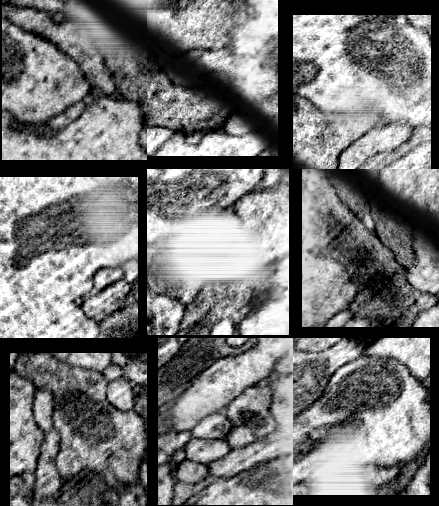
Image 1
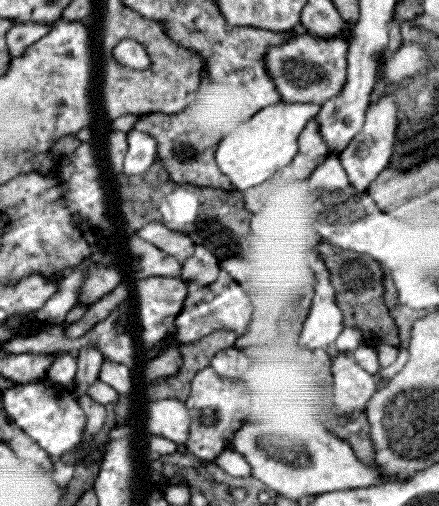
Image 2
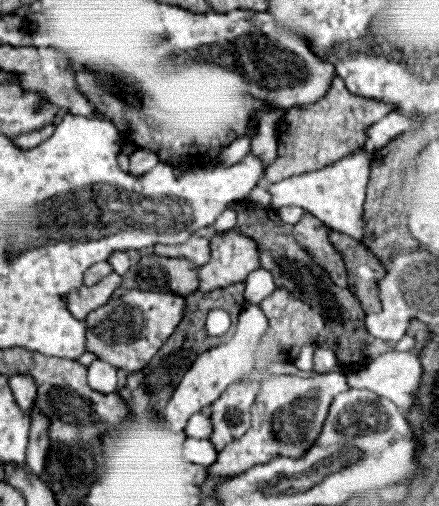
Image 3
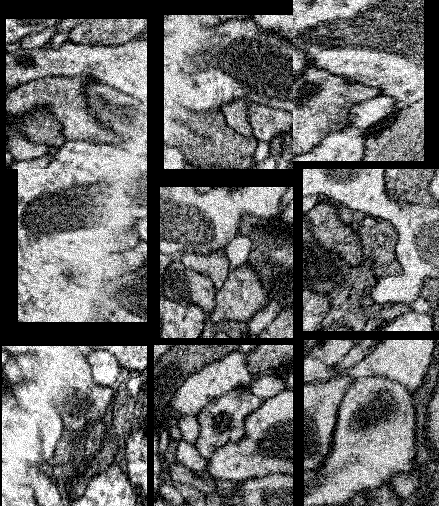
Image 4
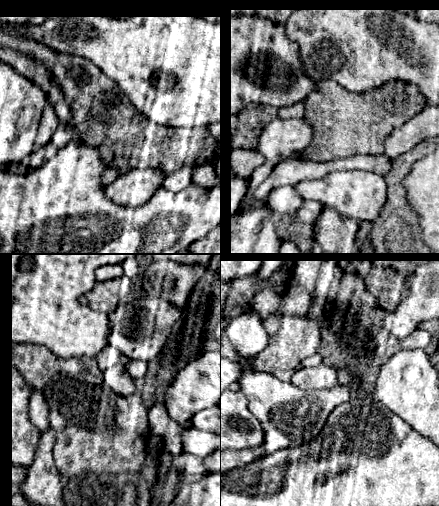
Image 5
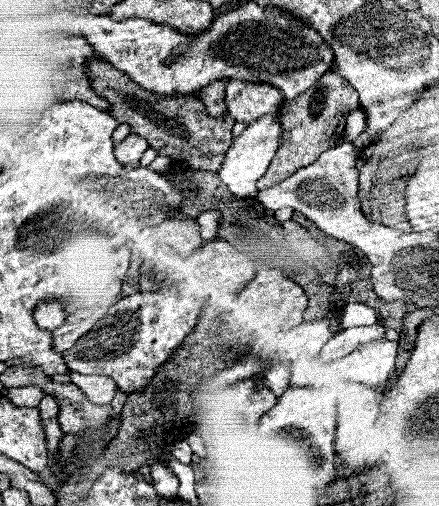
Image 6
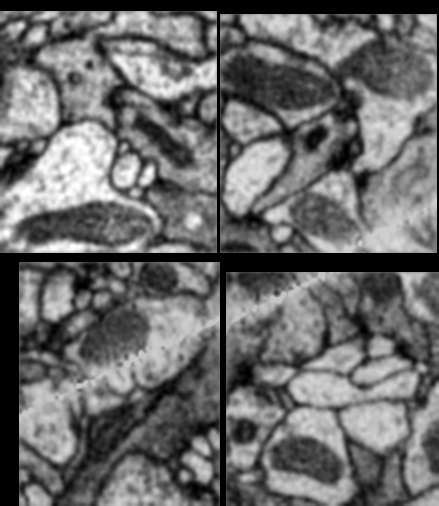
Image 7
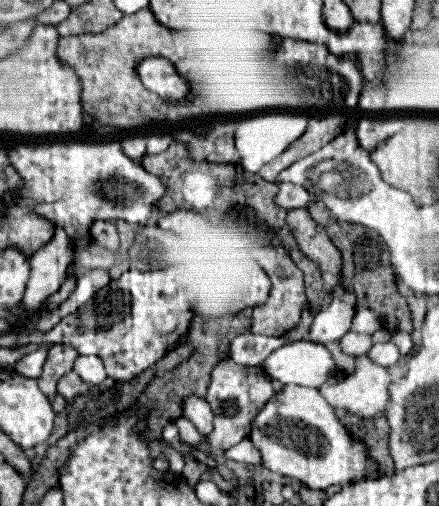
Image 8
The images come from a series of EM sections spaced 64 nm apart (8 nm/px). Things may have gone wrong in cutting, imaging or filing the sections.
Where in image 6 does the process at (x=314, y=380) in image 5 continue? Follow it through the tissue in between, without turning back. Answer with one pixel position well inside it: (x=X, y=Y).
(x=315, y=335)

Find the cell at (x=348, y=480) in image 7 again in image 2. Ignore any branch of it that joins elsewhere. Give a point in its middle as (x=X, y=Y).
(x=290, y=451)

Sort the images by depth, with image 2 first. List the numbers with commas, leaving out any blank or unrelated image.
2, 8, 7, 6, 4, 3, 1, 5

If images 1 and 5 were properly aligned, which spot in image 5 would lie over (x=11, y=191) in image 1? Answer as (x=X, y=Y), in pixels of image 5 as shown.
(x=0, y=206)

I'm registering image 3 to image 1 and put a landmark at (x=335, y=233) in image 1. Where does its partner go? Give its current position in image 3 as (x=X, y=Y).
(x=302, y=282)

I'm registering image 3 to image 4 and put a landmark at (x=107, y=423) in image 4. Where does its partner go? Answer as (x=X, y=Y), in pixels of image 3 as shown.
(x=108, y=425)

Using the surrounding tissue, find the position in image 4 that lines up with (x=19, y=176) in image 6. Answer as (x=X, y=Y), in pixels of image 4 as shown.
(x=23, y=169)

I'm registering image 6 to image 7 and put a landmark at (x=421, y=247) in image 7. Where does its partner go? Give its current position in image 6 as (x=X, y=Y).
(x=403, y=232)

